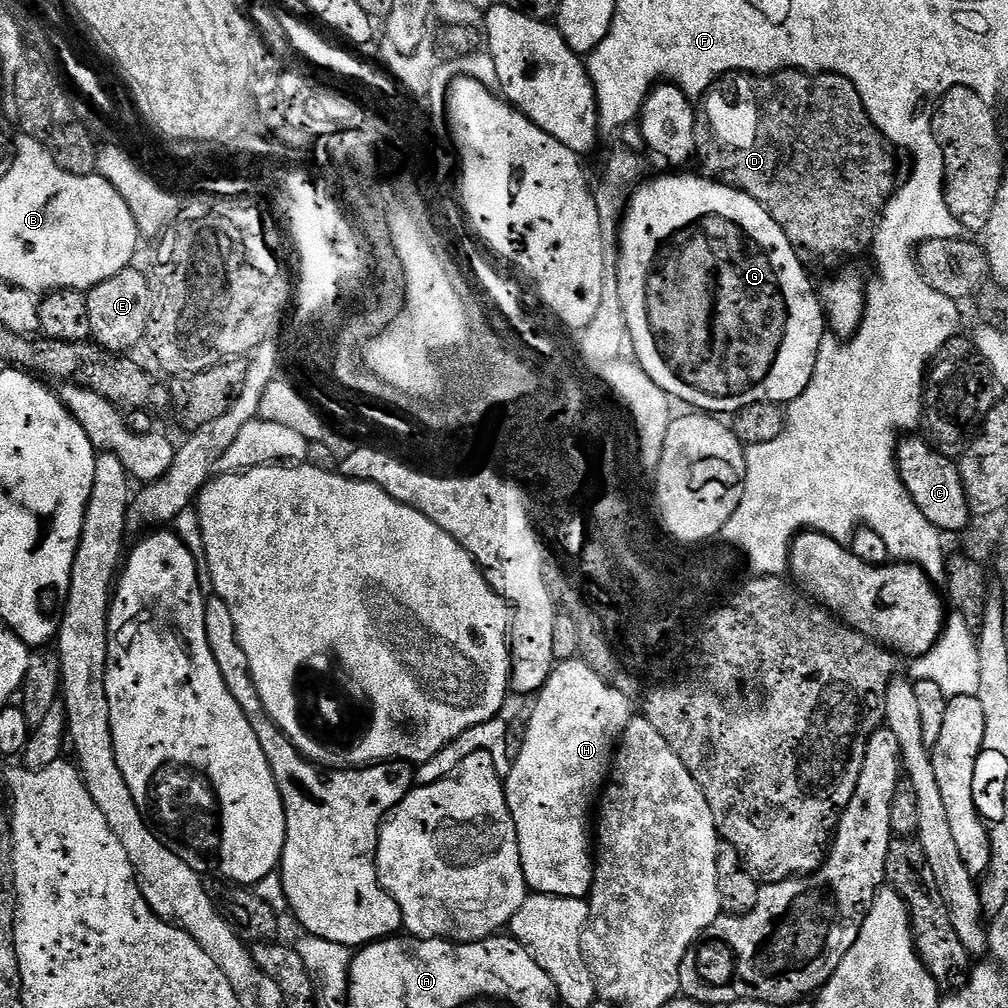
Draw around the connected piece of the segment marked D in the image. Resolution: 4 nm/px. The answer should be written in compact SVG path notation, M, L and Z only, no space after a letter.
M789 70L787 72L774 72L771 74L753 74L751 72L729 72L727 76L721 76L715 84L708 90L707 96L703 97L702 107L699 109L696 118L696 156L705 173L711 179L720 181L721 184L728 184L732 188L742 190L746 194L750 194L750 198L754 198L764 209L770 214L770 218L774 218L774 222L778 222L778 226L782 226L782 230L786 234L786 238L790 238L790 242L796 245L797 249L803 250L805 253L813 252L816 256L821 256L824 260L829 260L830 263L836 264L839 260L848 260L851 256L860 256L869 251L872 246L872 239L876 237L876 230L880 223L880 218L884 214L884 207L890 202L890 198L895 196L898 187L898 179L896 180L896 156L887 140L884 139L882 133L878 130L878 126L874 126L874 122L870 118L870 114L866 114L866 105L862 102L860 91L854 86L854 82L850 82L850 78L839 76L827 70L817 71L815 74L811 72L802 72L799 70Z

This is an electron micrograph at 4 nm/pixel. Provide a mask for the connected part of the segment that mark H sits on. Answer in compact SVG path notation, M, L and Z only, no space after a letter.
M582 659L562 660L553 667L550 678L540 689L535 697L536 705L532 708L532 717L528 720L528 729L524 732L524 745L520 752L515 753L512 761L510 774L504 780L504 793L506 802L510 806L510 814L514 818L514 826L518 830L518 846L520 847L520 857L522 858L522 870L528 883L529 889L533 893L541 892L551 896L579 896L587 897L592 891L592 874L594 871L594 852L590 847L590 820L588 824L588 815L593 815L594 805L598 797L603 793L605 783L610 775L610 769L614 759L614 753L620 743L621 736L628 728L628 724L634 719L634 700L619 693L613 685L608 685L591 669L589 665L584 664Z

